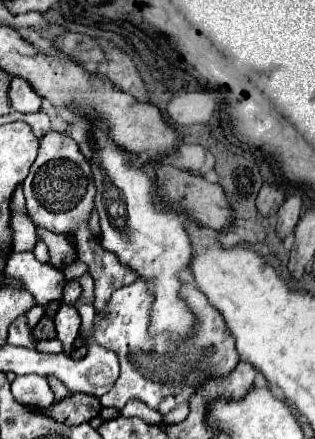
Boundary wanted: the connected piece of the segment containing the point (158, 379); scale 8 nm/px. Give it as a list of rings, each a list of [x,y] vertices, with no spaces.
[[[182,275],[180,297],[194,313],[196,327],[194,335],[182,343],[170,343],[166,335],[150,335],[150,311],[154,305],[154,293],[144,279],[114,291],[106,307],[106,317],[96,315],[96,343],[120,357],[120,377],[112,391],[100,399],[102,407],[122,409],[126,401],[138,399],[144,401],[150,409],[158,409],[160,401],[168,395],[182,397],[182,401],[188,405],[190,395],[194,395],[194,387],[198,387],[198,383],[206,383],[206,379],[218,379],[218,375],[230,375],[230,371],[238,365],[240,359],[234,351],[234,341],[230,339],[220,313],[214,311],[214,307],[206,301],[206,295],[198,291],[198,287],[188,279],[188,275]]]

